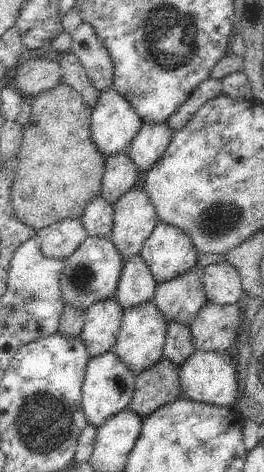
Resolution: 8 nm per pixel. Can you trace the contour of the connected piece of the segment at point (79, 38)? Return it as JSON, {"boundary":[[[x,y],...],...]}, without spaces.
{"boundary":[[[83,22],[72,34],[70,53],[76,55],[99,93],[113,86],[115,66],[91,24]]]}

